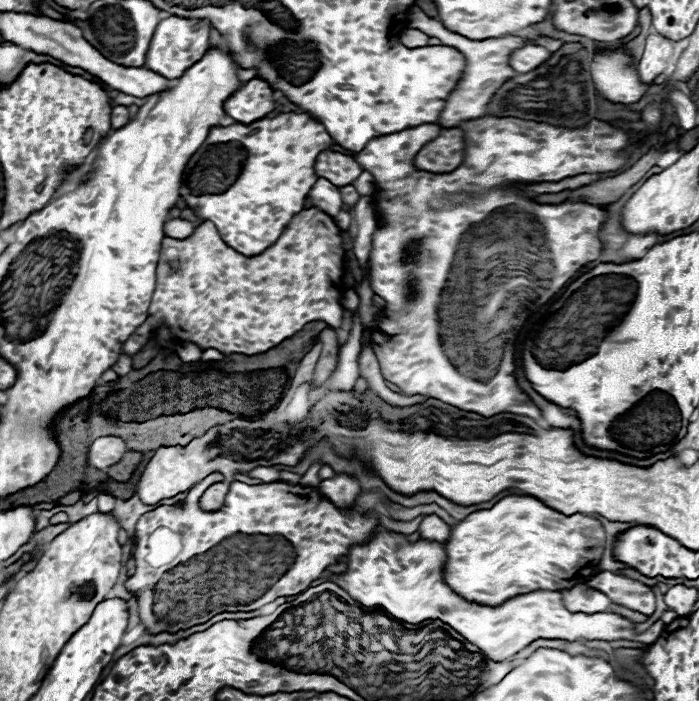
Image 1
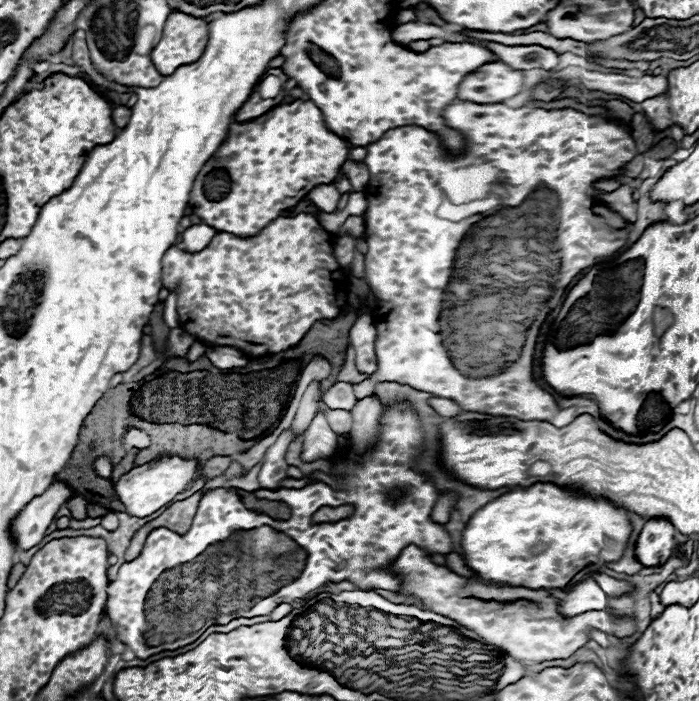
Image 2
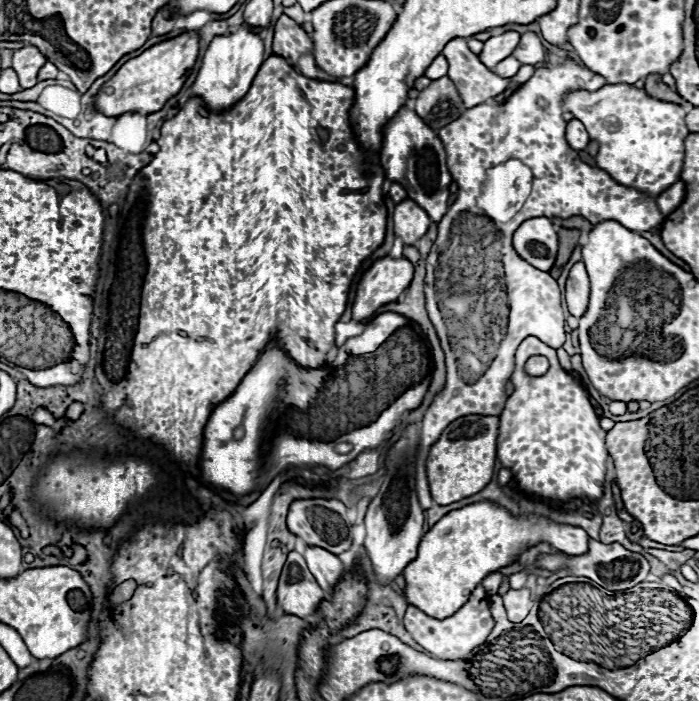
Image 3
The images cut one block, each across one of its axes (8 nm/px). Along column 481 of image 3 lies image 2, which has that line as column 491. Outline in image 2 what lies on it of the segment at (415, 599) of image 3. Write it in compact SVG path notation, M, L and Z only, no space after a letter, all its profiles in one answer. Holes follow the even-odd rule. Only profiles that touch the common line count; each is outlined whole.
M534 484L530 488L502 494L484 508L476 510L462 532L462 550L466 566L482 580L490 580L492 584L524 586L532 590L550 590L566 588L580 572L596 572L598 566L618 560L630 538L630 530L628 512L622 508L616 508L604 500L576 496L554 484ZM536 544L546 544L546 554L532 554Z

